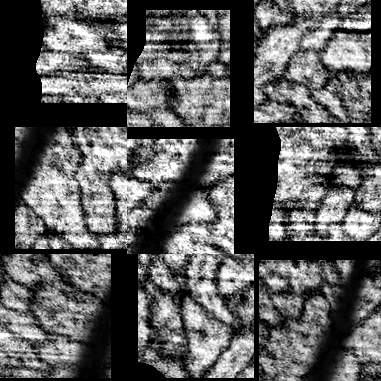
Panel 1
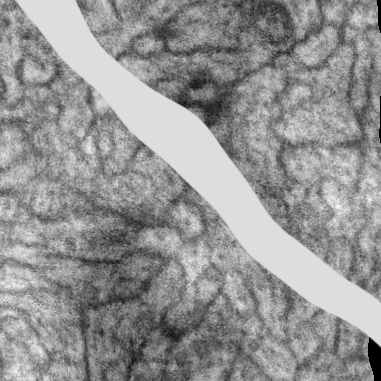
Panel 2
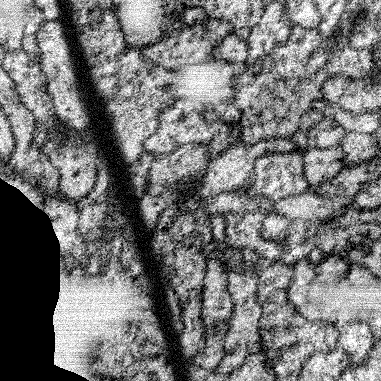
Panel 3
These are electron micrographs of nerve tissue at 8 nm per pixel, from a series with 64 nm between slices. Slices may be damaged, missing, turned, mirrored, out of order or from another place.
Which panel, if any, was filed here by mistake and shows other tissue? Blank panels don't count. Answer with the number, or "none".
none

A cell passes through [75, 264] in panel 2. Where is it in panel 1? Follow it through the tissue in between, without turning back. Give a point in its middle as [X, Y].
[60, 351]

